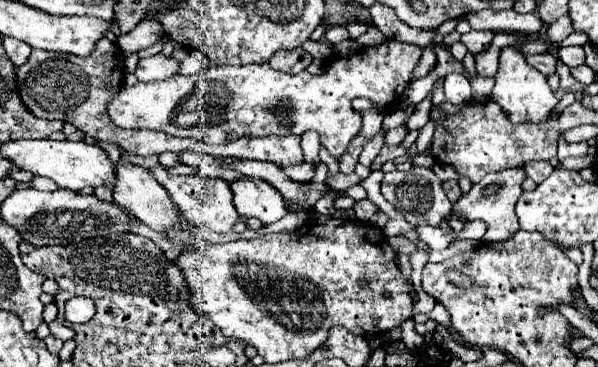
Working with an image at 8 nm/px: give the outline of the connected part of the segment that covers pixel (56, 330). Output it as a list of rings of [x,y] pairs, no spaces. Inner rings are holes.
[[[56,320],[49,324],[49,328],[51,334],[56,338],[61,339],[63,342],[72,339],[75,335],[74,330],[63,326]]]

